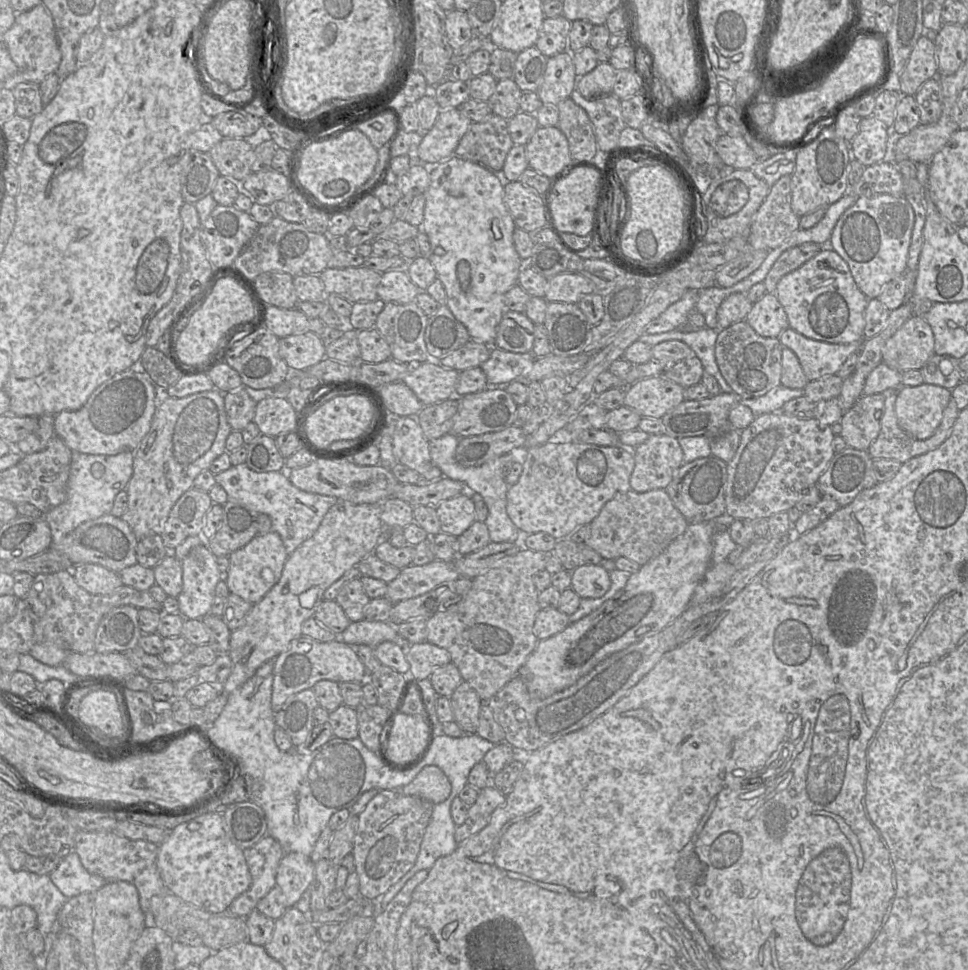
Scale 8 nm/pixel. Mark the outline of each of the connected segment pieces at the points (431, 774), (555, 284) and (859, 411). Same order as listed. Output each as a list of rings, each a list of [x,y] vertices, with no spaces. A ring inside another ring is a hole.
[[[429,765],[400,791],[405,795],[421,797],[433,804],[439,804],[450,796],[452,786],[447,775],[438,766]]]
[[[560,273],[548,281],[547,302],[578,303],[584,295],[596,291],[594,283],[580,273]]]
[[[882,393],[861,395],[841,417],[840,436],[850,448],[867,450],[880,432],[885,397]]]

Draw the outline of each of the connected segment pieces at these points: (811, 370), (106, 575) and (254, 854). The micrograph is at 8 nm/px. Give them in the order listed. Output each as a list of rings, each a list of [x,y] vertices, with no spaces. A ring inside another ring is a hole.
[[[792,328],[779,336],[783,347],[787,347],[797,356],[808,381],[817,380],[838,372],[847,358],[859,352],[863,341],[850,344],[833,344],[805,337]]]
[[[98,564],[73,566],[72,573],[77,585],[92,595],[109,595],[123,585],[118,573]]]
[[[268,834],[255,845],[244,850],[244,856],[252,877],[252,882],[245,892],[232,901],[227,909],[228,913],[246,918],[256,909],[258,902],[276,885],[277,869],[284,854],[280,843]]]

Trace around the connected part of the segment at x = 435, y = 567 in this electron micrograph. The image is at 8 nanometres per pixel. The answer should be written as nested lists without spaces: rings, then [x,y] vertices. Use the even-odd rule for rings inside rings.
[[[435,559],[424,565],[409,565],[387,584],[386,596],[392,603],[421,596],[441,584],[458,579],[453,561]]]

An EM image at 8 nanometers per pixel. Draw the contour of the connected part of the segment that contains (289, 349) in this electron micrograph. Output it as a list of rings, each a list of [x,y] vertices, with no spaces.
[[[311,331],[280,338],[279,352],[291,371],[306,370],[326,357],[320,336]]]

